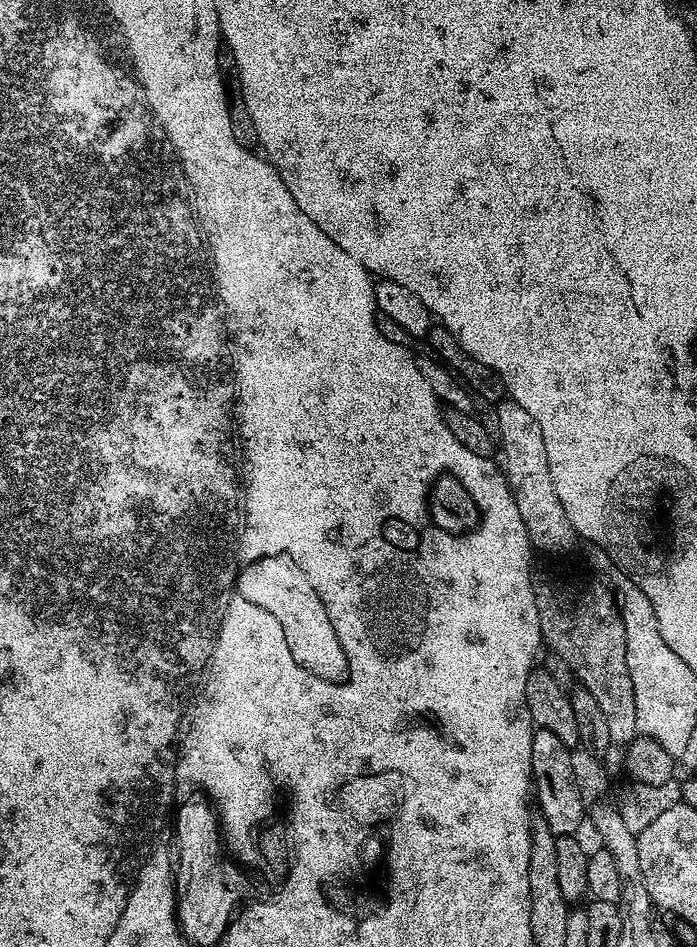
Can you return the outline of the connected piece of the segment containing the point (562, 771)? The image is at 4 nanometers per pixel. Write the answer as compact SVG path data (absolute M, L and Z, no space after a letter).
M536 728L532 734L532 782L534 800L540 803L539 815L552 835L576 836L580 823L586 820L586 805L580 797L578 782L574 780L572 752L550 730Z

